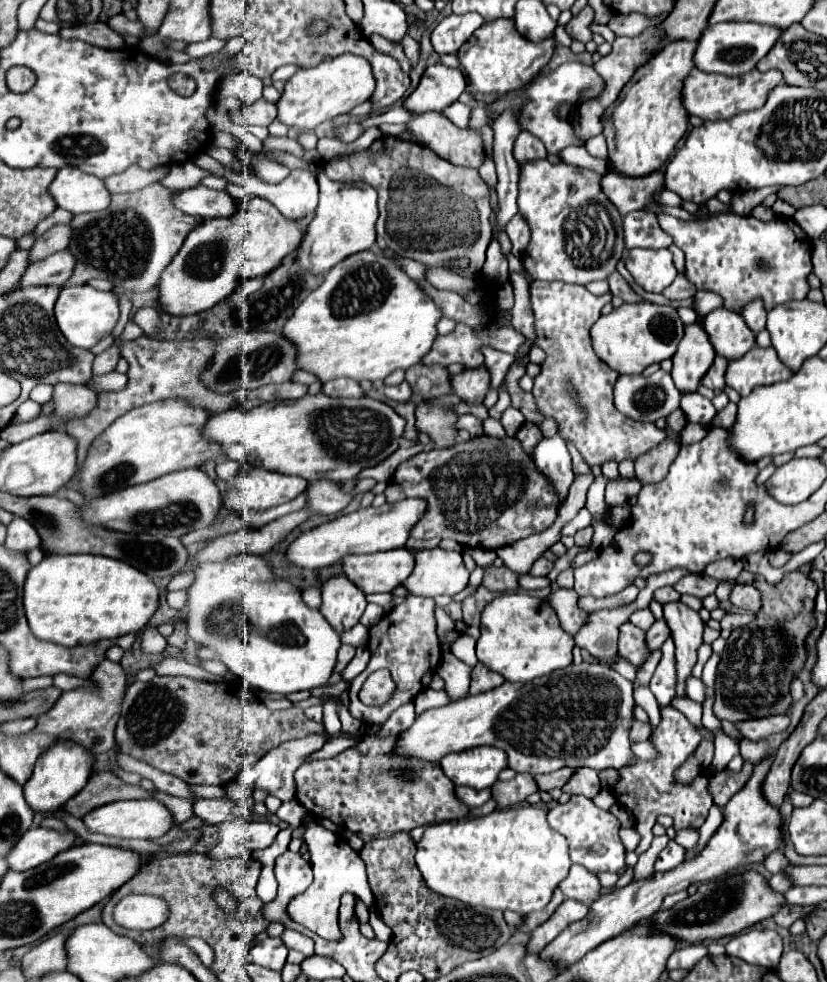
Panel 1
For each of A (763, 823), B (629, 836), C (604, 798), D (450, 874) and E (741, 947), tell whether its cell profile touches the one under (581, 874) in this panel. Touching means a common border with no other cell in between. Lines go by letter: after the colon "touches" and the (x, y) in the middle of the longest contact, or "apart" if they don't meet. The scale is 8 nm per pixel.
A: touches (595, 901)
B: apart
C: apart
D: touches (566, 876)
E: apart

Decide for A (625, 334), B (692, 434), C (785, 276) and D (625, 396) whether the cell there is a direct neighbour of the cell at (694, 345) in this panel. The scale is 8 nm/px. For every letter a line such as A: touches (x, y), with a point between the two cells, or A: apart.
A: touches (679, 342)
B: apart
C: apart
D: touches (675, 384)

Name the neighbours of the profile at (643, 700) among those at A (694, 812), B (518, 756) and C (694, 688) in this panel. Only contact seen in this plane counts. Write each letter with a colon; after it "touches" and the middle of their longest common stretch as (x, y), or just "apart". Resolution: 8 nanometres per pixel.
A: touches (659, 718)
B: touches (633, 697)
C: apart

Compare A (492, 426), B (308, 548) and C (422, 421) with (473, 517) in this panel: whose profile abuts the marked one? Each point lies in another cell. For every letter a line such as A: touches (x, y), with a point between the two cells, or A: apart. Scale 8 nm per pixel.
A: touches (494, 437)
B: touches (412, 498)
C: touches (444, 447)

